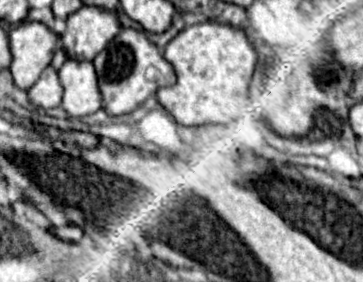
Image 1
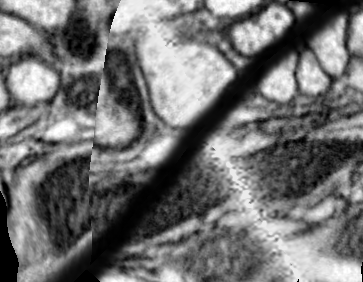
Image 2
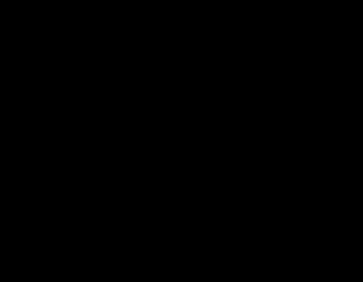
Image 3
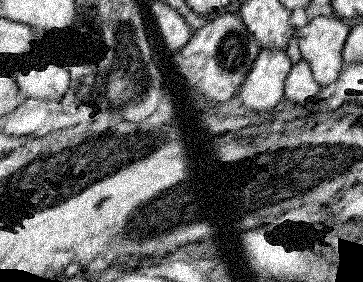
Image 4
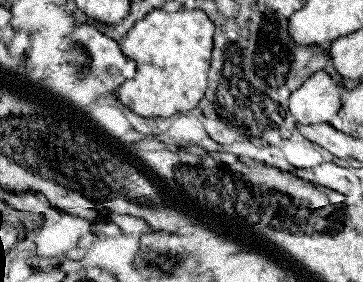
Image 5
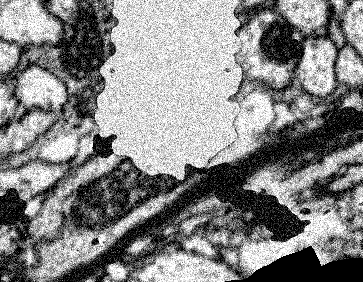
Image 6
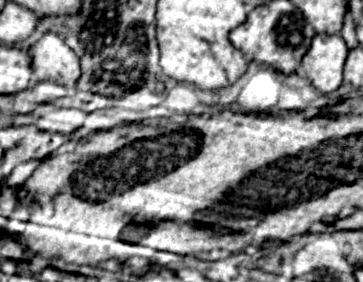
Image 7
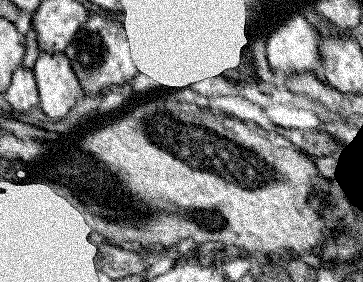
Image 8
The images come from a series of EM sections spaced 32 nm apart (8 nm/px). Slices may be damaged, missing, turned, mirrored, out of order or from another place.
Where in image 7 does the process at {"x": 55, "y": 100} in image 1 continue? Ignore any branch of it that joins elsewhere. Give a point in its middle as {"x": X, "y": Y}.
{"x": 358, "y": 72}

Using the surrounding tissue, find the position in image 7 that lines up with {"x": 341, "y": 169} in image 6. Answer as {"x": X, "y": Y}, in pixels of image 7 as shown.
{"x": 345, "y": 207}

